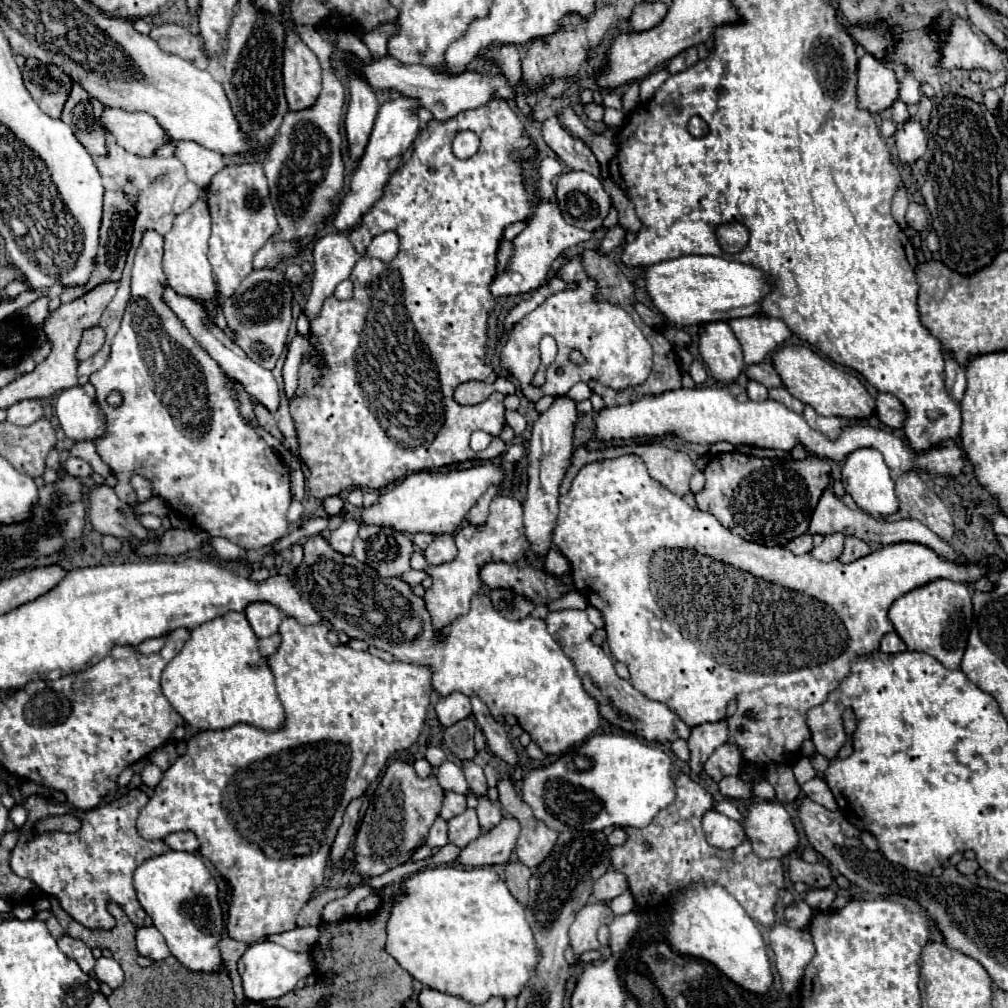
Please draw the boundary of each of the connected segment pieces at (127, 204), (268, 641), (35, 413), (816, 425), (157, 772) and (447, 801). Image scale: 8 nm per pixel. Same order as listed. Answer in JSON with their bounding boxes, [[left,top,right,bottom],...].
[[60,190,136,302],[258,634,280,656],[6,400,44,426],[804,406,842,438],[142,764,162,788],[440,792,466,820]]

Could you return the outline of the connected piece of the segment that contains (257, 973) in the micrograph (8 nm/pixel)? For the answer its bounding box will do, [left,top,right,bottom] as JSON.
[238,940,314,1002]

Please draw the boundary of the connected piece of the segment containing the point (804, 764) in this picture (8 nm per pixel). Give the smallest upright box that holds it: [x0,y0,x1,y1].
[792,756,816,786]

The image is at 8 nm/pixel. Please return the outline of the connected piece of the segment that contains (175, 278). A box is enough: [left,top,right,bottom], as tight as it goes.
[164,200,218,322]

